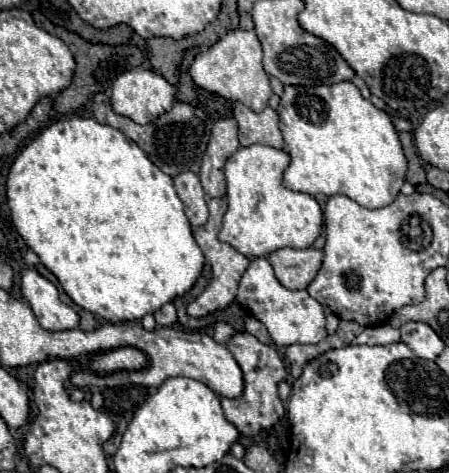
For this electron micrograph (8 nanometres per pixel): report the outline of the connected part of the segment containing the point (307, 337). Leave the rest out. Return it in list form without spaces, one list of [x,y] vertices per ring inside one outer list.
[[[264,257],[250,261],[250,267],[244,271],[236,295],[238,303],[258,321],[262,321],[278,347],[288,347],[292,343],[318,343],[326,337],[326,319],[322,305],[312,299],[306,291],[288,291],[274,277],[272,265]]]

